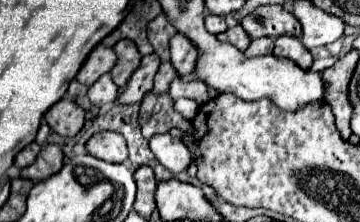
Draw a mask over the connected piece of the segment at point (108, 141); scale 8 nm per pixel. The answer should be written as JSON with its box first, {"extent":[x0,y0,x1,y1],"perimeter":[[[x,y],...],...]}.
{"extent":[86,131,128,163],"perimeter":[[[100,131],[86,141],[86,151],[110,163],[124,163],[128,157],[126,141],[116,131]]]}

